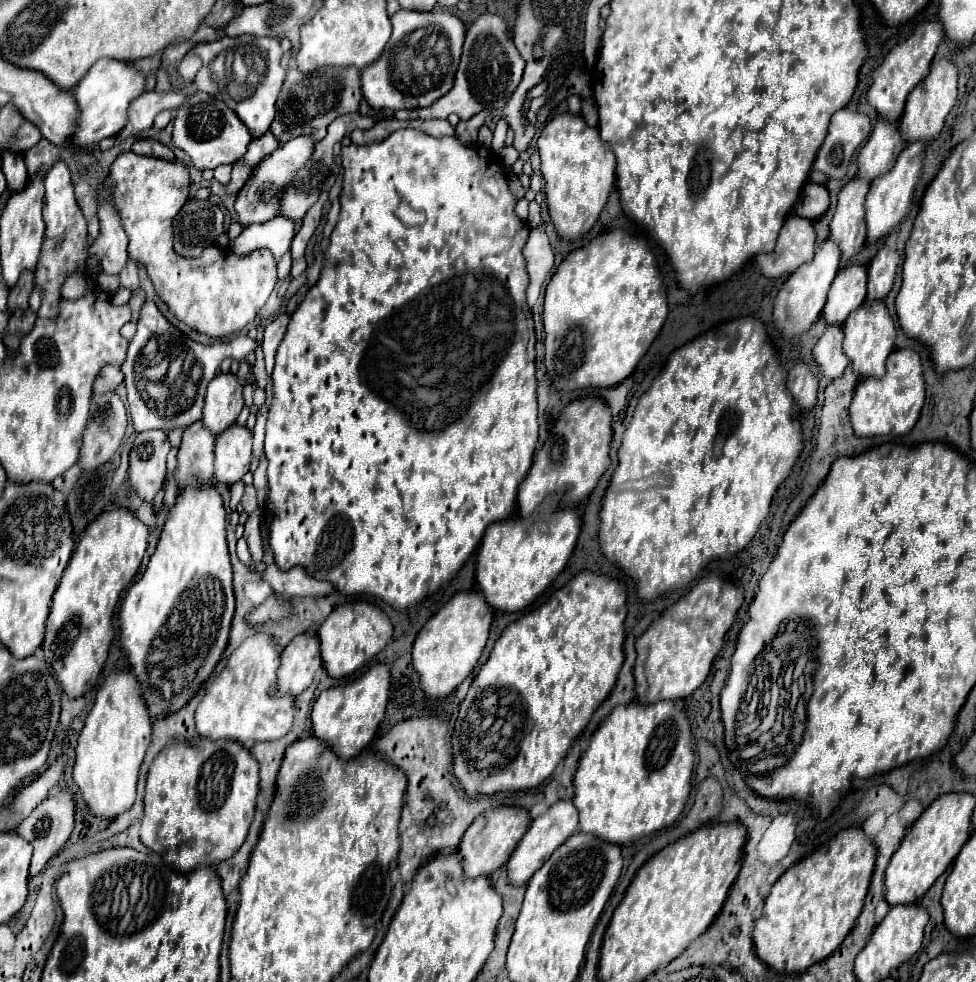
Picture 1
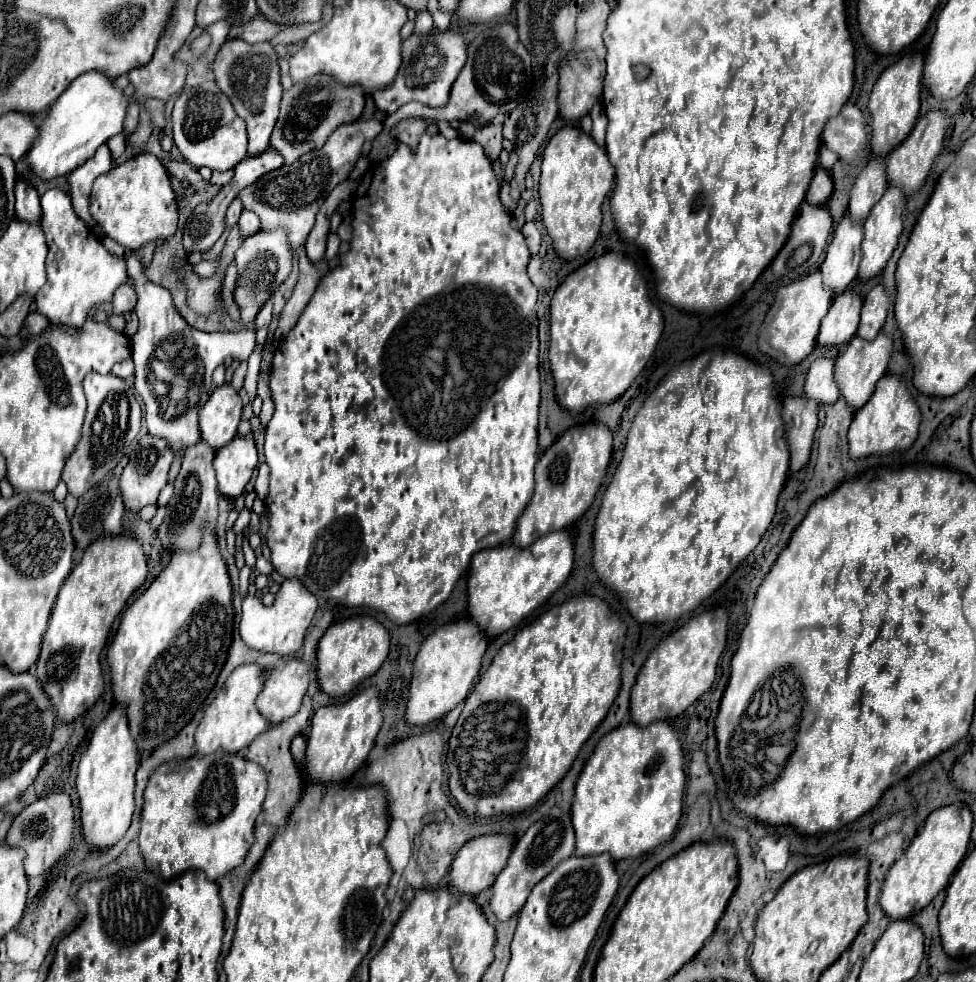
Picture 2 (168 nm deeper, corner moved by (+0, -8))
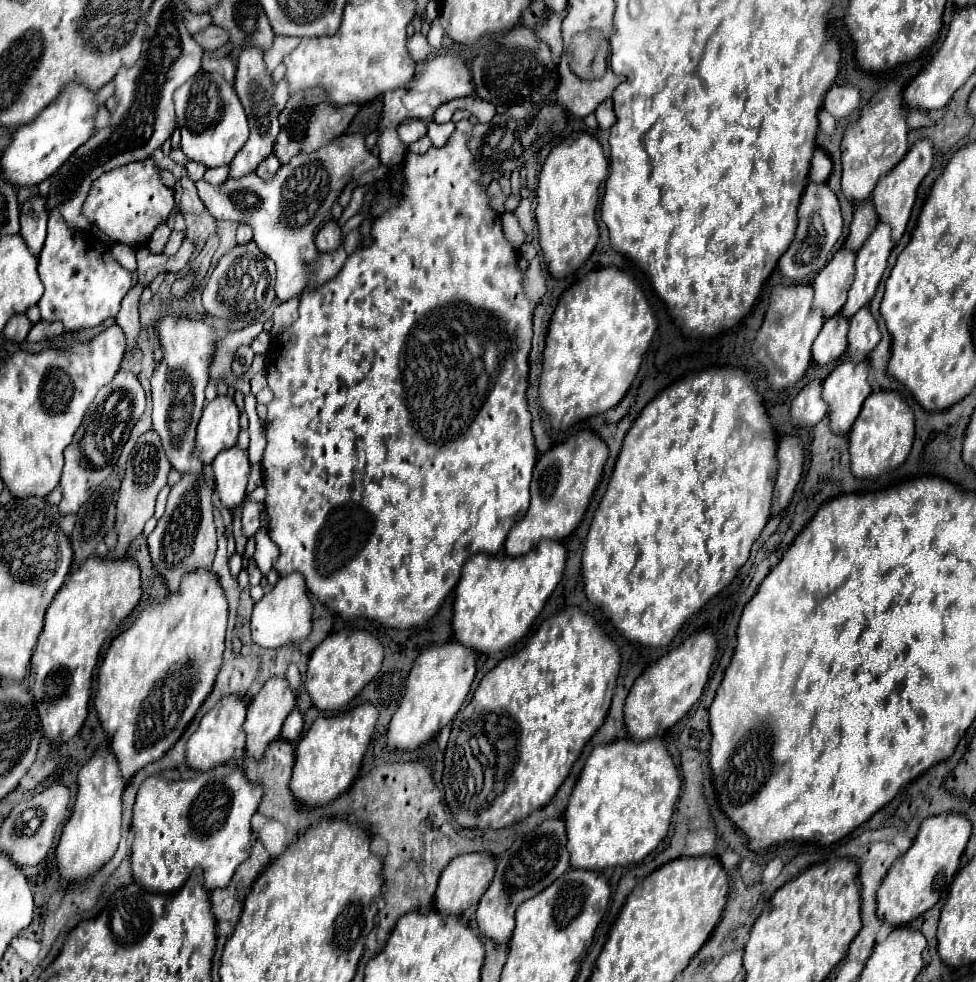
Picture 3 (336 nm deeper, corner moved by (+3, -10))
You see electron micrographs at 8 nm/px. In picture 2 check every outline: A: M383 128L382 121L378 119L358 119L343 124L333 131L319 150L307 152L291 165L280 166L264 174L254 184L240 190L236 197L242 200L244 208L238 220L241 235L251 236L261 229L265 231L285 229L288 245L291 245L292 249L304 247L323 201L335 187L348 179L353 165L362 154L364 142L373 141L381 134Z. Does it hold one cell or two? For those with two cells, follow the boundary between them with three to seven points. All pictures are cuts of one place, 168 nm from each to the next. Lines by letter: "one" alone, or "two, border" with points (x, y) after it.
A: two, border (244, 209), (250, 209), (259, 218), (262, 228)

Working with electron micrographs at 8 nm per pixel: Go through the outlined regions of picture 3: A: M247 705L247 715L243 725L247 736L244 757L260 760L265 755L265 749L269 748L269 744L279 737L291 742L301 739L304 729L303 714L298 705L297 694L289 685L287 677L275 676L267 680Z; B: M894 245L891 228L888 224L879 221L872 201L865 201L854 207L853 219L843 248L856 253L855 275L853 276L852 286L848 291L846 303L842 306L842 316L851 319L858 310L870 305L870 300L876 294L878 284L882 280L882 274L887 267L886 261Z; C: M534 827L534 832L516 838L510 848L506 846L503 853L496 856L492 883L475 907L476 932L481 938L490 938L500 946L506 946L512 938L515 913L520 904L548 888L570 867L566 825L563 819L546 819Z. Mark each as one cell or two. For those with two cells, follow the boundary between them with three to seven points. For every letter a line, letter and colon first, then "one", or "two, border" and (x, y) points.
A: two, border (297, 705), (287, 714), (281, 727), (281, 736)
B: two, border (880, 222), (868, 234), (857, 250), (857, 253)
C: one

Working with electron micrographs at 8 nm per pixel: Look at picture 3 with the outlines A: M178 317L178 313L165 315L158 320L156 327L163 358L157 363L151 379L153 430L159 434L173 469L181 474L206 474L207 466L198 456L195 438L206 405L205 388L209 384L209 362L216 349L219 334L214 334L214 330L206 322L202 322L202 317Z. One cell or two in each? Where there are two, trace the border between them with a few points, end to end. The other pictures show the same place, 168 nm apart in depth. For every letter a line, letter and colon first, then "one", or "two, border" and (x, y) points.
A: one

